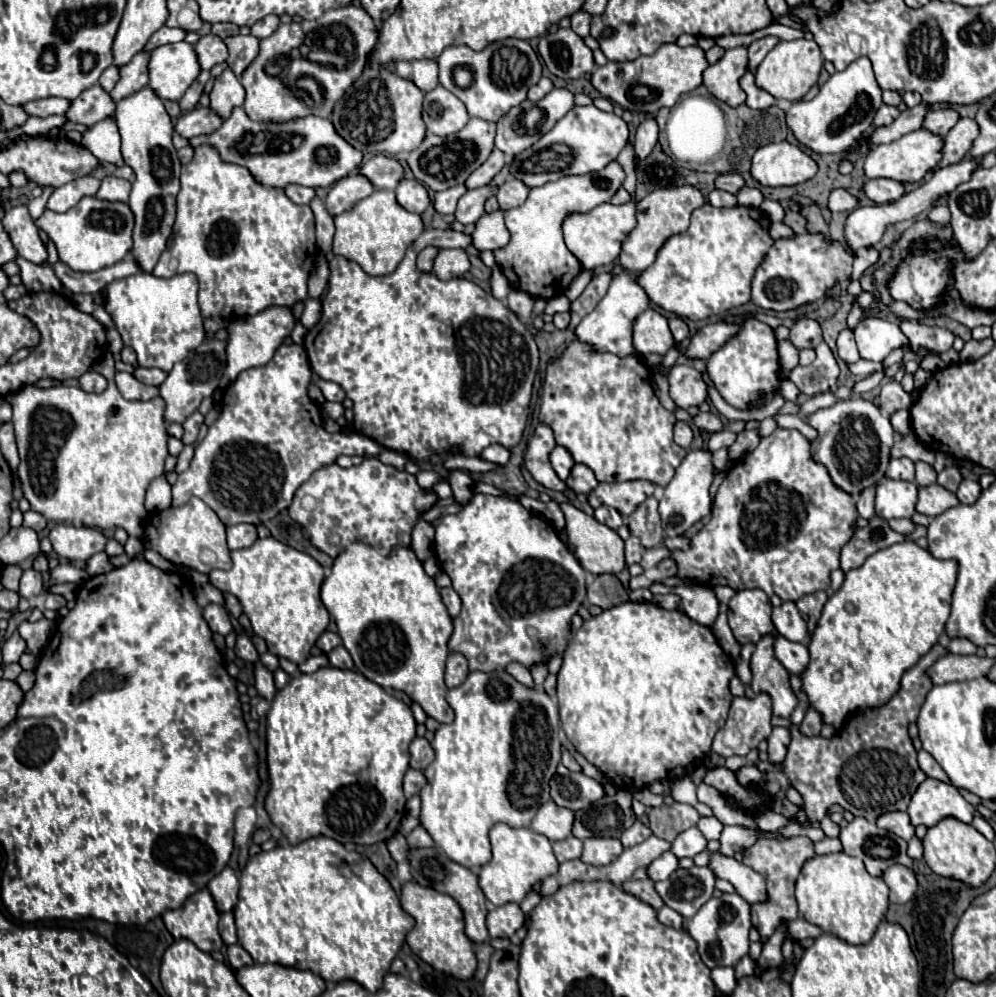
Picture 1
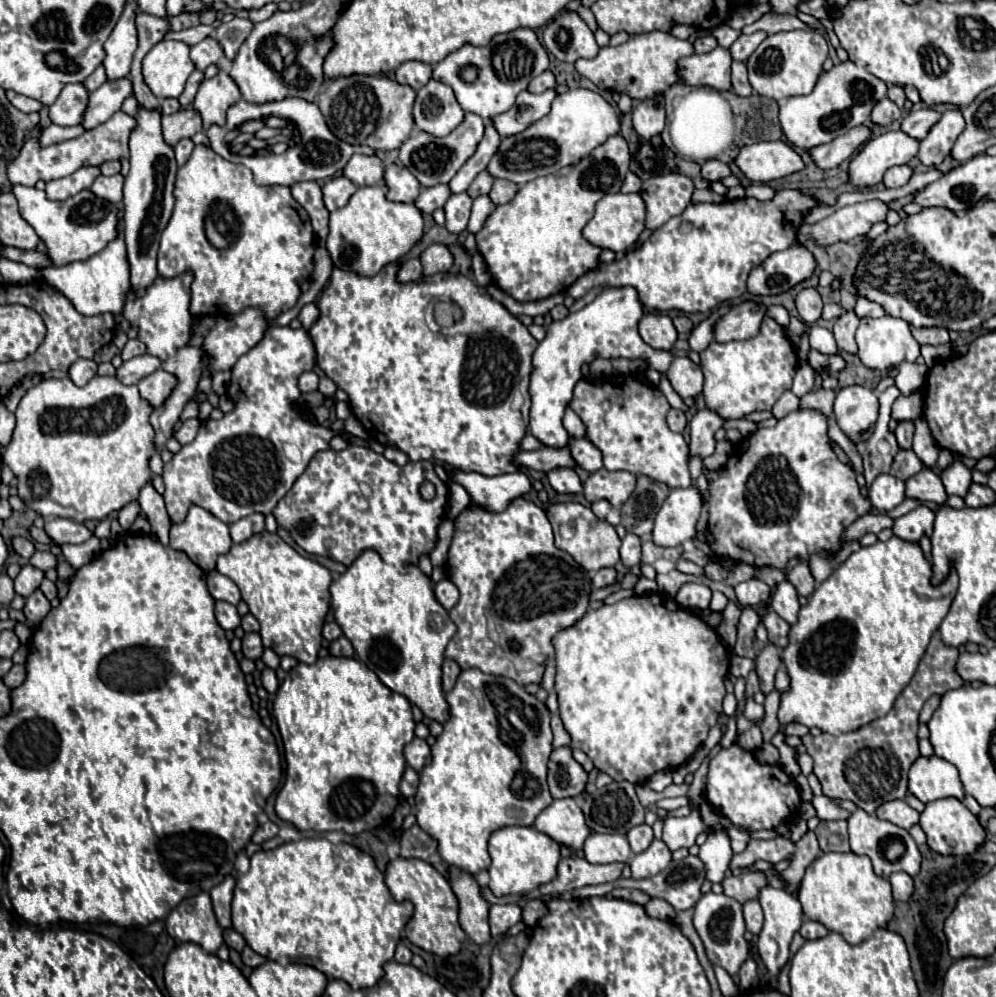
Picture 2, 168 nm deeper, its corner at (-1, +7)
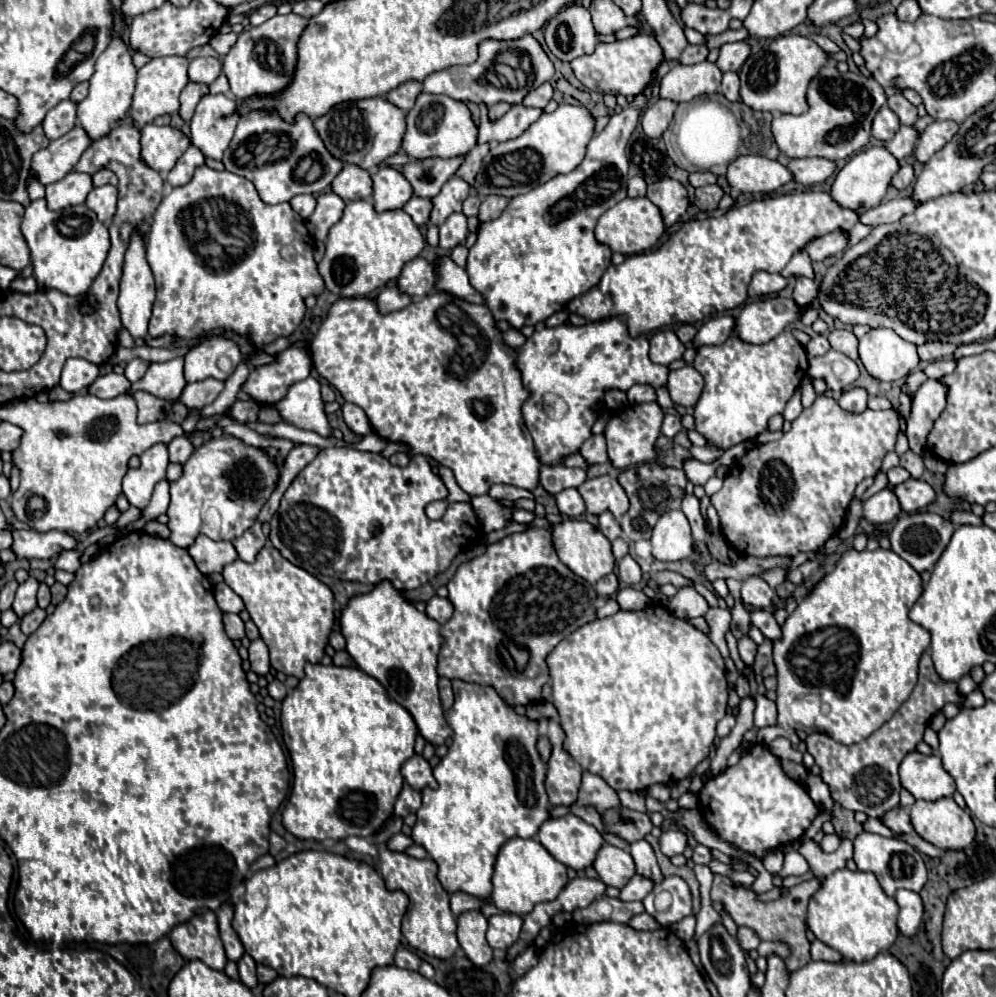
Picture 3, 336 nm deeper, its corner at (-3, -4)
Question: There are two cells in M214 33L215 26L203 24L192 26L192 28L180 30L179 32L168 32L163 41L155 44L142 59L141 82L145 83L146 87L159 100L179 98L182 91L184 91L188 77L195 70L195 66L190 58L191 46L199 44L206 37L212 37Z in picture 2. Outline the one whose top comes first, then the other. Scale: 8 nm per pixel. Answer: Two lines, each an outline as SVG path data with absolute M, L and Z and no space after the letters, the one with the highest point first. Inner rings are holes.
M200 24L195 27L192 26L192 28L180 30L179 32L168 32L163 38L163 41L177 40L178 42L185 42L188 46L193 46L199 44L202 40L205 40L206 37L212 37L214 33L215 26Z
M161 41L155 44L142 59L141 82L145 83L146 87L159 100L165 98L177 99L182 94L182 91L184 91L188 77L195 70L195 66L190 58L190 49L191 46L182 41Z

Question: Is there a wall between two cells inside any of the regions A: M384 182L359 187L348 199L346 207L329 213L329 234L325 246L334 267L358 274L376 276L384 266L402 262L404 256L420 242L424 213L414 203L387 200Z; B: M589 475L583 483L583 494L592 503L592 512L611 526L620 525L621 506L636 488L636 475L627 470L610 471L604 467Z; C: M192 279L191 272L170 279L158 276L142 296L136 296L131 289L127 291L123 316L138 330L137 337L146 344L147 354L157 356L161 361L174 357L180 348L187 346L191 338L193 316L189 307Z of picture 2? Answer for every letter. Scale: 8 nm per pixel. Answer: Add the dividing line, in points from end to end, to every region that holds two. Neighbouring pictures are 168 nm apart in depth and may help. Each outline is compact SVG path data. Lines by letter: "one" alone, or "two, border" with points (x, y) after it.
A: one
B: two, border (592, 503), (602, 498), (607, 499), (614, 506), (620, 507)
C: one

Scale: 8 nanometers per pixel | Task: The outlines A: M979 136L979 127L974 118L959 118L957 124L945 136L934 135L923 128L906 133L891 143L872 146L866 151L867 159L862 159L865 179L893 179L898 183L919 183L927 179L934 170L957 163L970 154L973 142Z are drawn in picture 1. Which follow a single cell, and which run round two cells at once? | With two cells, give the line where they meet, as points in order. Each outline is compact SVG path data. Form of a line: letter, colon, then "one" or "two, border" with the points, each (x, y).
A: two, border (944, 136), (941, 151), (939, 166)

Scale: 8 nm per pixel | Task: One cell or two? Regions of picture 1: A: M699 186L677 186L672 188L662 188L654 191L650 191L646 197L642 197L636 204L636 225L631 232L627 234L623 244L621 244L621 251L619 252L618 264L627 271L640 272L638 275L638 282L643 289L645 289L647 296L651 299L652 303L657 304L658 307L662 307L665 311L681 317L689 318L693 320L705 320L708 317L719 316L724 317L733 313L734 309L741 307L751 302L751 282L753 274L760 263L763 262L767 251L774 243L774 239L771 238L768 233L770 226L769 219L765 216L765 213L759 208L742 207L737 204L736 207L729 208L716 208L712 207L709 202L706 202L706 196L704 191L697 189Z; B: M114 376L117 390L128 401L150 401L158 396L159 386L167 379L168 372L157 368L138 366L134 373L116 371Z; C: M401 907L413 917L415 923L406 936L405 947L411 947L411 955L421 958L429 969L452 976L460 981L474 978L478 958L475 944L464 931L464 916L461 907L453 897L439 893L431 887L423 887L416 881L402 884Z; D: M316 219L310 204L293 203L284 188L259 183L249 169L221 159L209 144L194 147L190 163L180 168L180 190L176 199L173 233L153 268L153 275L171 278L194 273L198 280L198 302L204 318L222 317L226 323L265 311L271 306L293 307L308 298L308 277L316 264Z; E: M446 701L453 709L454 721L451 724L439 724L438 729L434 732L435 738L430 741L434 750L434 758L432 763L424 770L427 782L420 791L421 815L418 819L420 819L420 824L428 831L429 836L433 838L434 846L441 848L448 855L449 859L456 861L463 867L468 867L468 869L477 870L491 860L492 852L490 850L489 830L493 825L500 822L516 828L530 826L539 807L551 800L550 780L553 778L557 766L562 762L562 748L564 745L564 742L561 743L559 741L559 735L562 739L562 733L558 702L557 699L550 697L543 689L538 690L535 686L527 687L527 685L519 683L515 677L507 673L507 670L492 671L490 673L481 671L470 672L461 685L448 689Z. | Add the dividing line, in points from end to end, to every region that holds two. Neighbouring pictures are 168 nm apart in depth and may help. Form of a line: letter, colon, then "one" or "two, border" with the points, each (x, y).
A: two, border (705, 201), (691, 214), (686, 229), (670, 236), (656, 252), (653, 262), (640, 272)
B: two, border (131, 374), (142, 382), (157, 388)
C: one
D: one
E: one

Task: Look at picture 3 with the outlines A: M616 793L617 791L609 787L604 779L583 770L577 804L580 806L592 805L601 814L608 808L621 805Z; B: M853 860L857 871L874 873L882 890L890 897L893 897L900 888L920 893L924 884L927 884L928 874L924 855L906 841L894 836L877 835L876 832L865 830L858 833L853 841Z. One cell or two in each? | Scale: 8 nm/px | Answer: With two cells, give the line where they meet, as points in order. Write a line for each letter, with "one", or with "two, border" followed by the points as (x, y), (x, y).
A: one
B: one

